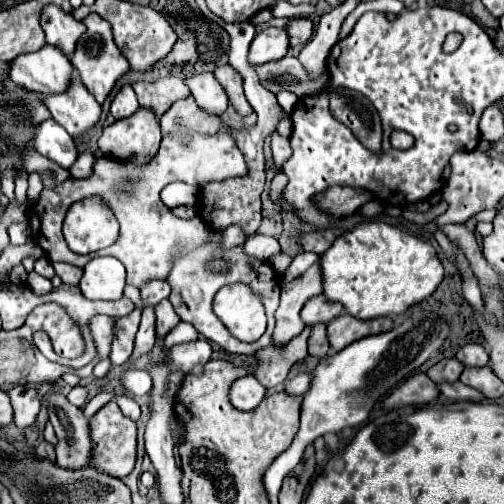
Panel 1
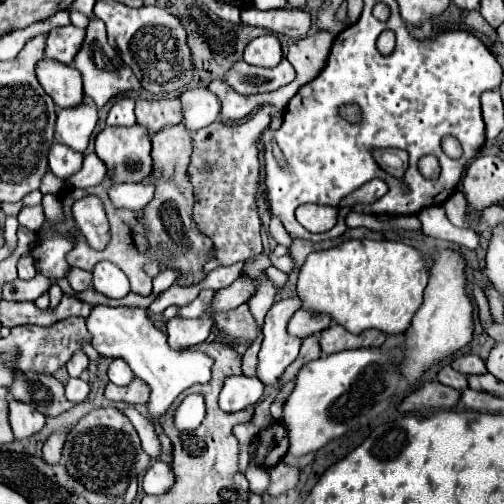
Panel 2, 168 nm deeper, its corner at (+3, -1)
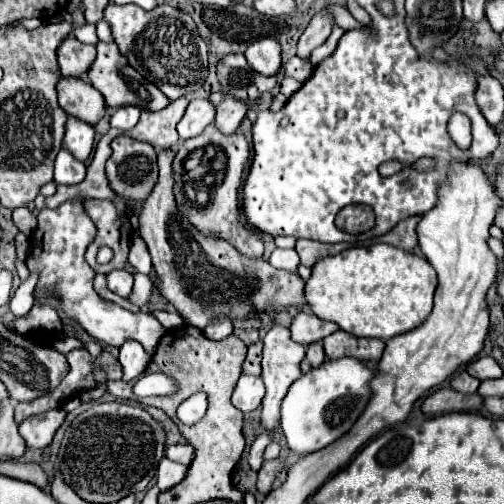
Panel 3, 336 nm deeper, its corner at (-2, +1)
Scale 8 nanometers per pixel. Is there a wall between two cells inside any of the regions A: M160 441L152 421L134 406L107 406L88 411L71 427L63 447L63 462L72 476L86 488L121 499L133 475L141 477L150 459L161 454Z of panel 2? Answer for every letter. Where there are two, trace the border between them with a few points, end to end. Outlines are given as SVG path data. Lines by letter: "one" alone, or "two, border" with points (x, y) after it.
A: two, border (120, 408), (121, 413), (131, 423), (139, 437), (140, 446), (151, 457)

